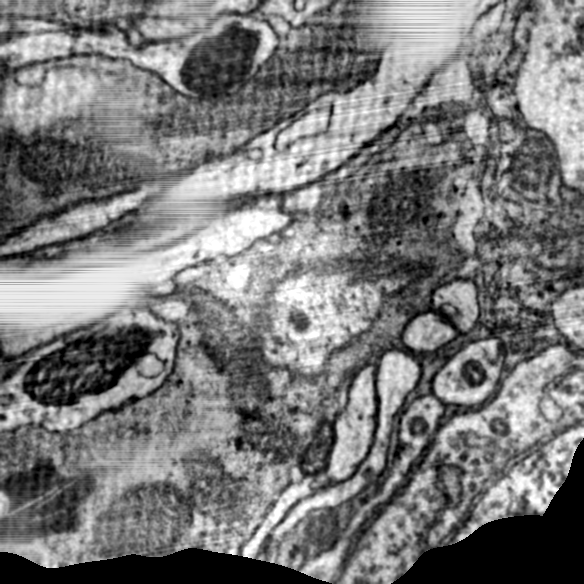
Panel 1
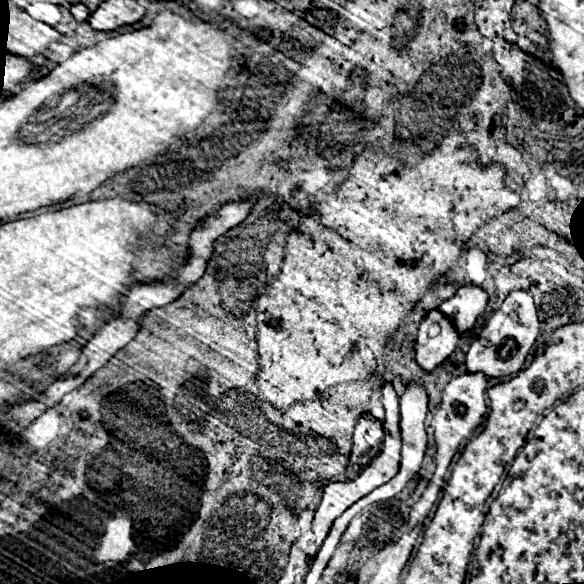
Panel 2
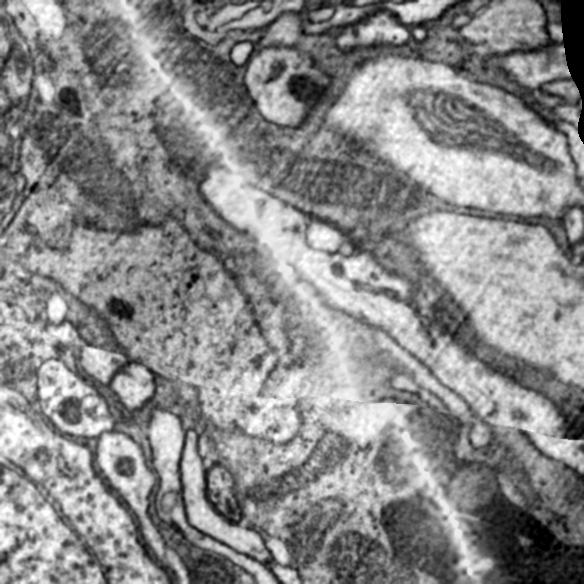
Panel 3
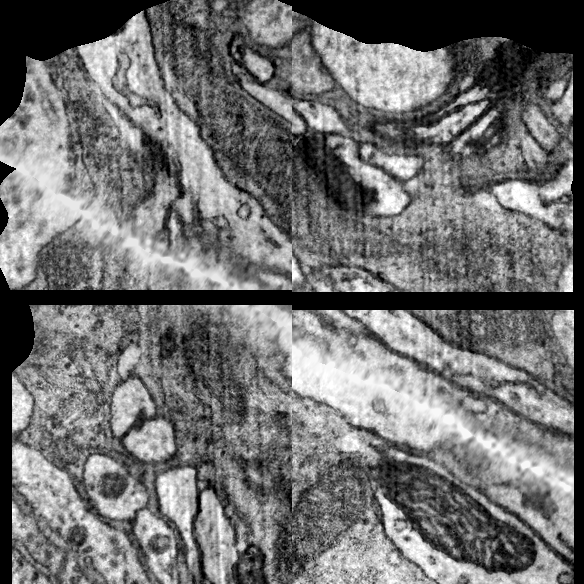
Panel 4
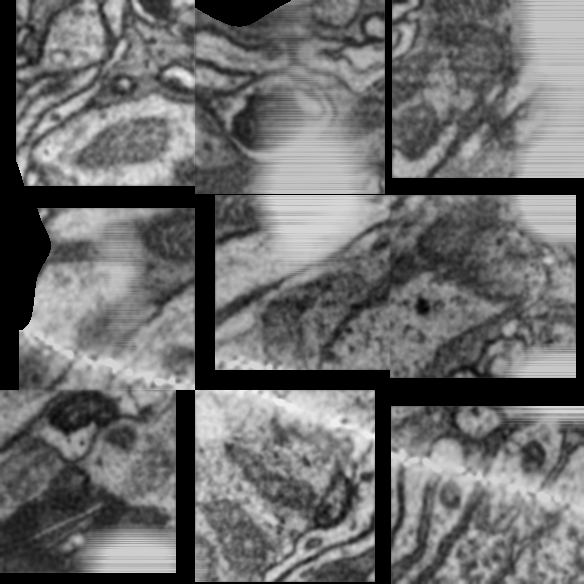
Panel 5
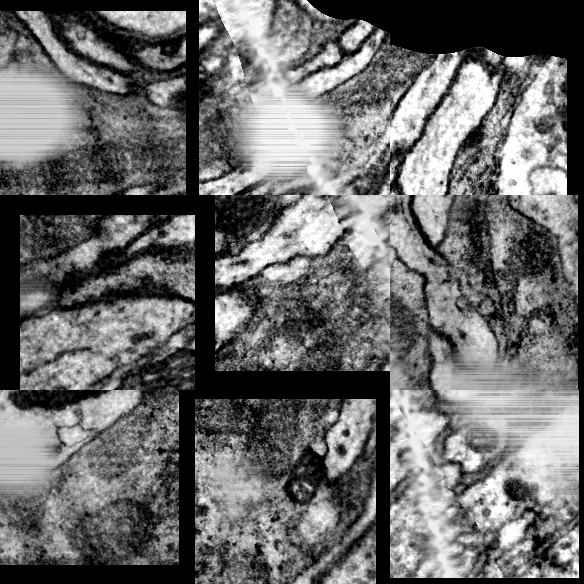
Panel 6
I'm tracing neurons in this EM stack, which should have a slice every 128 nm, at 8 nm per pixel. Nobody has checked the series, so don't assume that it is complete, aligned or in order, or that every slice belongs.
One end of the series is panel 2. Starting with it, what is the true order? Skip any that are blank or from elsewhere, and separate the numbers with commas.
2, 3, 5, 1, 4, 6

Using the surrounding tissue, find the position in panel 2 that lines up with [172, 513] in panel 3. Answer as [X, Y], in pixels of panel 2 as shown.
[415, 458]

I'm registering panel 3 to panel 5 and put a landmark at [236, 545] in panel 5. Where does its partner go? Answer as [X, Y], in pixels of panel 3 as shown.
[319, 541]

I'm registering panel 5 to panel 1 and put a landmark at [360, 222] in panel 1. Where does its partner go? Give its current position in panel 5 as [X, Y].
[409, 271]

